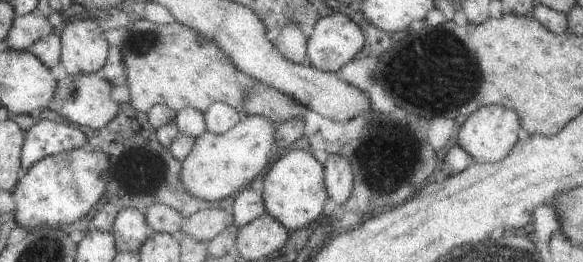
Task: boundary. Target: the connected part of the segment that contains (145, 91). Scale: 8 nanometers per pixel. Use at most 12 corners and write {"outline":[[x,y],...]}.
{"outline":[[135,16],[128,105],[239,109],[248,78],[211,42]]}

